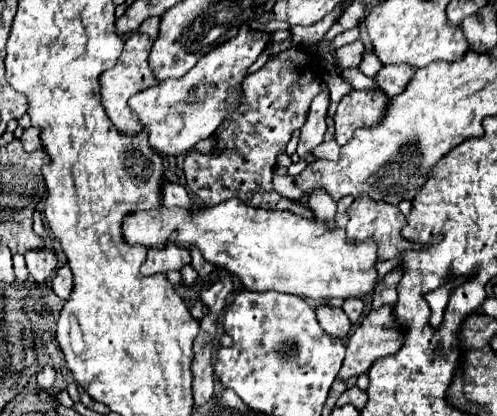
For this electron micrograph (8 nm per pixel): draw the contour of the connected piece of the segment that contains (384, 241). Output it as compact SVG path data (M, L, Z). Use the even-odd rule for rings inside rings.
M365 194L355 198L355 202L349 206L347 214L349 214L349 224L345 230L347 230L349 242L361 242L361 240L365 240L365 236L371 236L377 240L377 274L379 274L377 282L379 282L387 272L391 272L393 268L399 266L399 252L405 248L413 248L413 244L403 240L399 234L401 228L405 226L405 216L401 214L401 210L397 206L369 200L369 196L365 196Z

